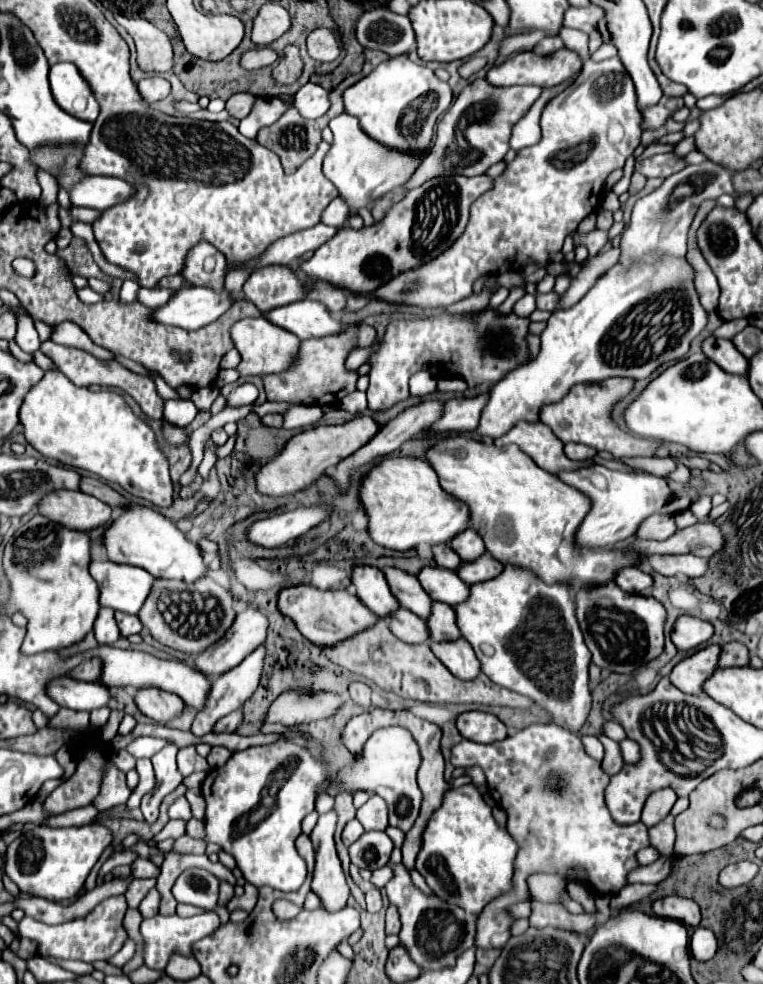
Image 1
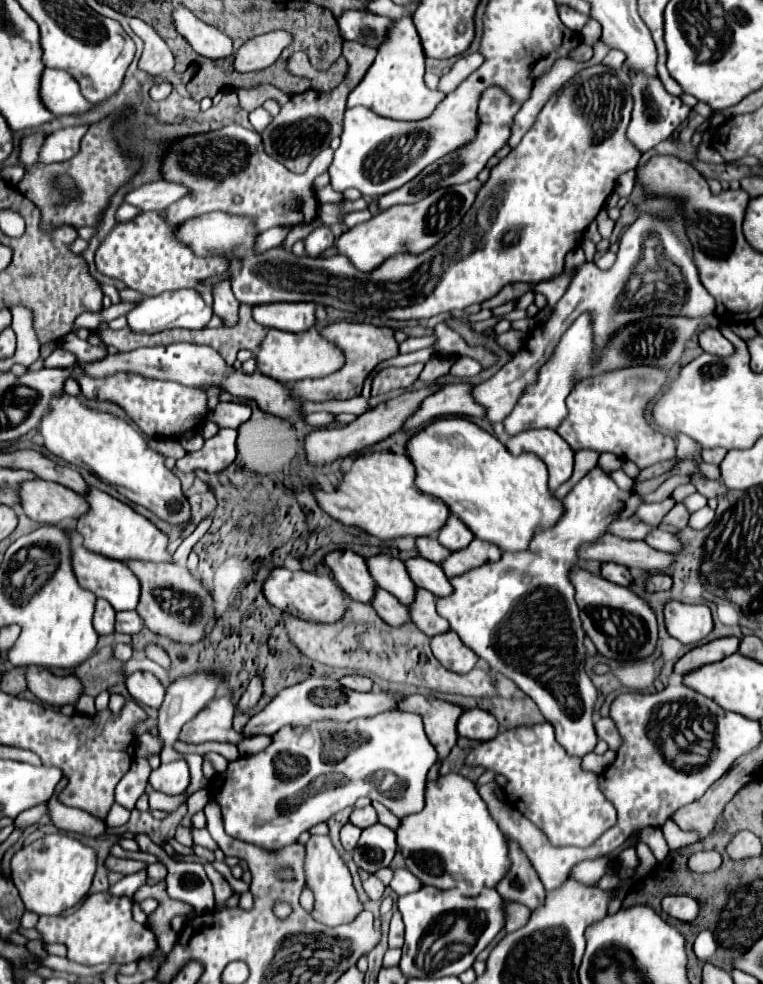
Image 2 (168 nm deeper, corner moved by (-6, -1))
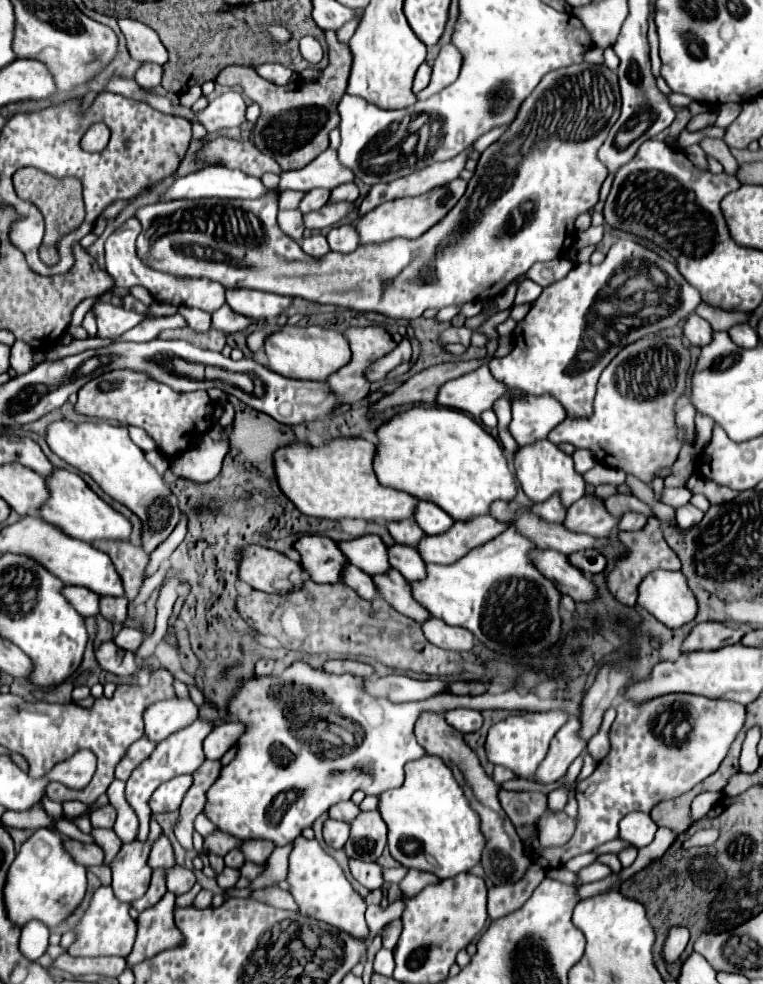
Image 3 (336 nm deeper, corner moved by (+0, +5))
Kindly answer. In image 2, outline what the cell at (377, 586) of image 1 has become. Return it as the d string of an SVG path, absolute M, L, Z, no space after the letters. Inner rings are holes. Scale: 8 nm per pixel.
M334 551L324 557L324 563L332 569L336 583L350 599L360 603L372 603L378 585L370 575L364 557L352 551Z

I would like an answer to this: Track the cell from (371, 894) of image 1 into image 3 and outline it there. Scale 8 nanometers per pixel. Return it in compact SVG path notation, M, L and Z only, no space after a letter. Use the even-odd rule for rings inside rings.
M350 859L350 871L352 871L354 879L358 879L370 891L382 887L382 883L384 883L384 877L382 877L384 869L378 863L364 863L358 859Z

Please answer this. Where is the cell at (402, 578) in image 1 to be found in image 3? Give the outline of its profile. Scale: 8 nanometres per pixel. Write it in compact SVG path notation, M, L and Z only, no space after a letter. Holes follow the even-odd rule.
M362 535L352 541L340 541L338 549L342 549L342 555L350 563L368 575L378 575L390 569L390 563L386 559L388 549L378 535Z

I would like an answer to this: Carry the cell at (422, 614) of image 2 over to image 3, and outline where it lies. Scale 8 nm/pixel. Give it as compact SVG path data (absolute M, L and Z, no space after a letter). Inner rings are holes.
M388 569L382 575L372 575L372 581L378 589L378 595L384 601L388 601L398 613L402 613L418 623L424 623L430 617L430 613L412 599L410 585L406 579L402 579L402 575L398 571Z

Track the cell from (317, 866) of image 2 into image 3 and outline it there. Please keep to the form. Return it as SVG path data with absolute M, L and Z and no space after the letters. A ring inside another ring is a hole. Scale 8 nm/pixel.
M298 837L292 845L290 857L288 857L288 877L290 895L300 907L302 917L312 917L322 923L328 923L340 931L346 931L348 935L354 935L354 939L362 939L370 943L370 929L364 921L366 903L364 899L352 889L350 881L344 877L340 865L326 855L326 851L318 845L316 839L304 839Z

